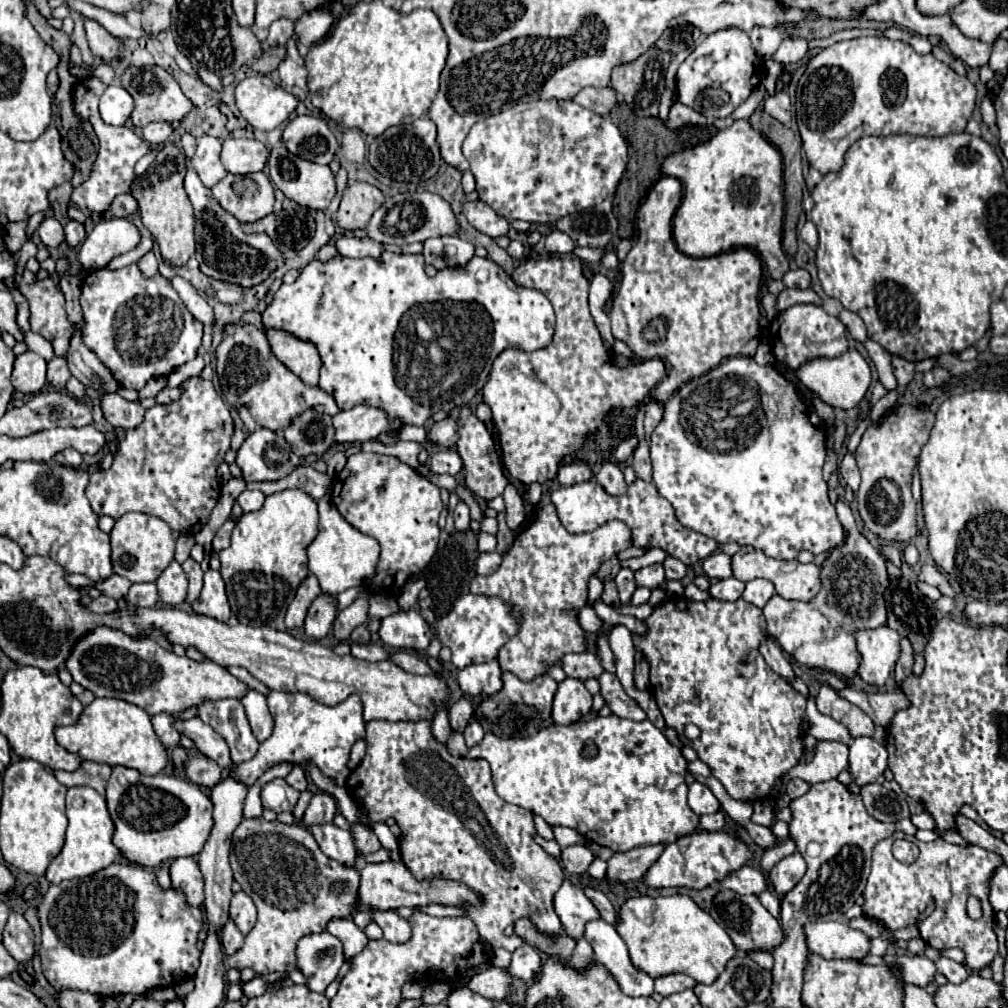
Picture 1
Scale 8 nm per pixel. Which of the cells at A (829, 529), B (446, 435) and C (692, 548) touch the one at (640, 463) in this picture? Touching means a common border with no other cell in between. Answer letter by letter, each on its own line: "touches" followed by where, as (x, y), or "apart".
A: touches (650, 459)
B: apart
C: touches (644, 480)

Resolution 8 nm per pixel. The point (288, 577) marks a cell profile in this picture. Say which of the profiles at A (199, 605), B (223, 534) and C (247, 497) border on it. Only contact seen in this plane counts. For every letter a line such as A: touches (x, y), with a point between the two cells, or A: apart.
A: touches (225, 591)
B: touches (229, 538)
C: touches (258, 508)

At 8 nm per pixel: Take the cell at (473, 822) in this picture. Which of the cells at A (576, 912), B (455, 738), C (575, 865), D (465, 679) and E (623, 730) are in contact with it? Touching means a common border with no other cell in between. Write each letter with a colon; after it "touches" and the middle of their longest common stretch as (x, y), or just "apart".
A: touches (555, 909)
B: touches (452, 754)
C: touches (561, 863)
D: apart
E: touches (495, 787)

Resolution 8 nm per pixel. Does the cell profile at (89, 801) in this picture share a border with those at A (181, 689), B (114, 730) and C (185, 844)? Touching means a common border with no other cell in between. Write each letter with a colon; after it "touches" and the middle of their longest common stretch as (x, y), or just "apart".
A: apart
B: apart
C: touches (113, 827)

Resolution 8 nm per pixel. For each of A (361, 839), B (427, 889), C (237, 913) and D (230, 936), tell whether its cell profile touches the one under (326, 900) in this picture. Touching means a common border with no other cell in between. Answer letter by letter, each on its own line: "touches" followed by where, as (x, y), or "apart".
A: apart
B: touches (356, 890)
C: touches (255, 908)
D: touches (238, 950)

